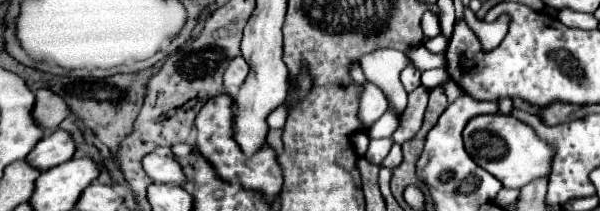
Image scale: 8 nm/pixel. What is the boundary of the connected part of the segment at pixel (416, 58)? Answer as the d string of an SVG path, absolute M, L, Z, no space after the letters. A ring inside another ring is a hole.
M417 45L413 49L407 49L405 51L405 57L419 71L425 71L425 69L431 69L431 67L445 67L445 55L435 55L431 51L427 51L423 45Z

